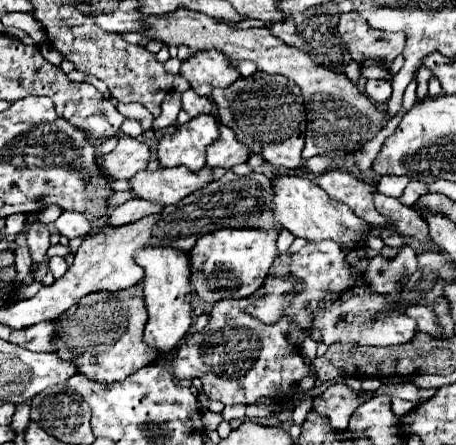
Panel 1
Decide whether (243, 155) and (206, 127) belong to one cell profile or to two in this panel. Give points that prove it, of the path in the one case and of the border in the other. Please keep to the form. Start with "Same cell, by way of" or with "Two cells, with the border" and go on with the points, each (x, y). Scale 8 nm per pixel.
Two cells, with the border (206, 166), (206, 150), (207, 147), (211, 145), (211, 143), (214, 143), (219, 138), (219, 123)

